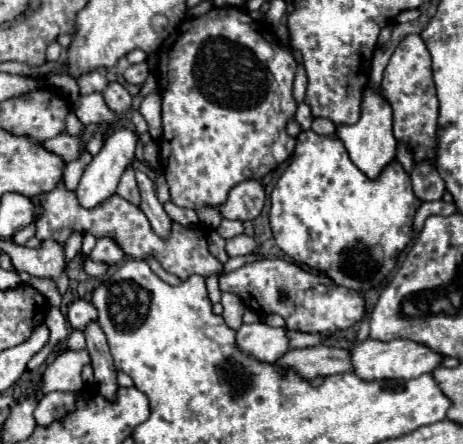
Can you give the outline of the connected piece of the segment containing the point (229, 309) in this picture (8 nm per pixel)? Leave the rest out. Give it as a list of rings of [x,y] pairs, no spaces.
[[[222,294],[222,306],[224,306],[224,320],[230,328],[238,330],[240,324],[242,324],[242,316],[244,316],[244,310],[246,306],[242,304],[242,300],[234,294]]]

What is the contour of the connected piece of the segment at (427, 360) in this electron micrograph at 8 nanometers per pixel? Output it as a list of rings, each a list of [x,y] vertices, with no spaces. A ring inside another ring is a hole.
[[[364,340],[362,344],[352,346],[352,364],[354,372],[364,380],[380,380],[380,378],[396,378],[396,380],[410,380],[420,374],[432,372],[444,360],[438,352],[432,352],[428,346],[414,342],[414,340],[390,340],[388,344],[378,340]]]

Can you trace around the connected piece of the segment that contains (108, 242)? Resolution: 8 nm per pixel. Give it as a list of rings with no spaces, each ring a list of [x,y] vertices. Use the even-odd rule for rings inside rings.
[[[110,236],[98,238],[94,250],[90,252],[90,258],[92,260],[100,260],[100,262],[106,262],[106,264],[116,264],[118,260],[122,260],[122,256],[124,256],[122,248]]]

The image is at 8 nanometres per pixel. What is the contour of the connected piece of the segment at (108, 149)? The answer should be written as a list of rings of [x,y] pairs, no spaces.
[[[116,130],[104,144],[98,156],[86,166],[76,190],[76,198],[82,208],[96,208],[116,192],[122,172],[134,160],[136,136],[130,130]]]

